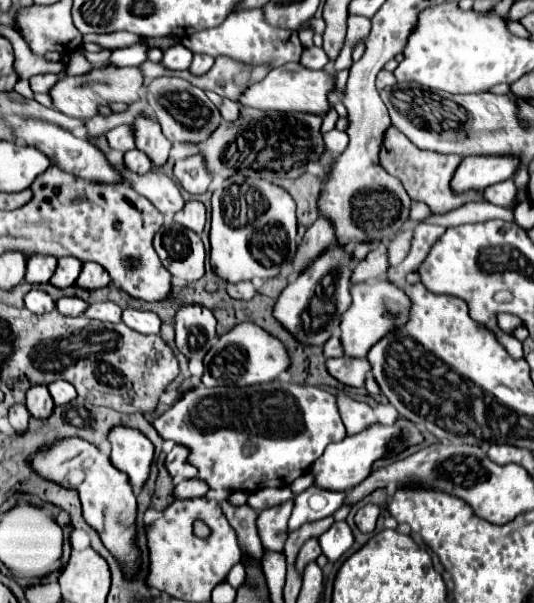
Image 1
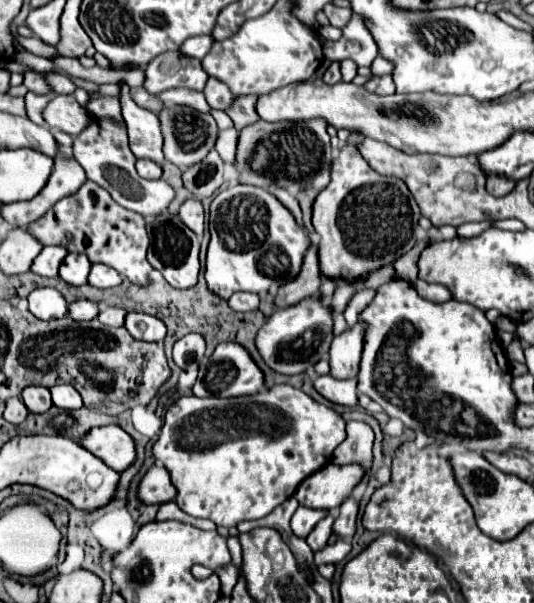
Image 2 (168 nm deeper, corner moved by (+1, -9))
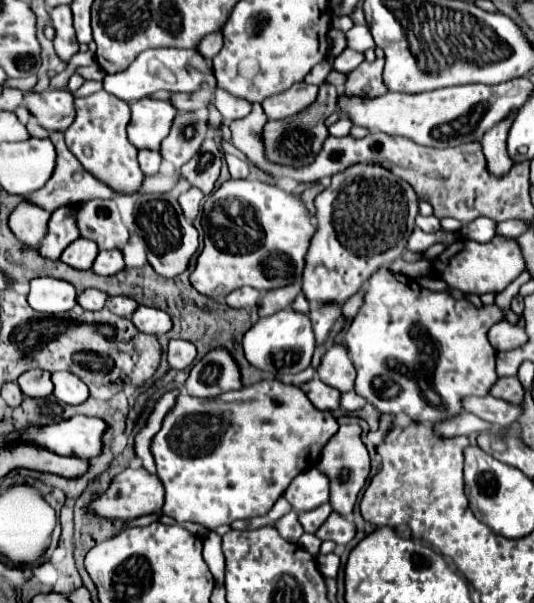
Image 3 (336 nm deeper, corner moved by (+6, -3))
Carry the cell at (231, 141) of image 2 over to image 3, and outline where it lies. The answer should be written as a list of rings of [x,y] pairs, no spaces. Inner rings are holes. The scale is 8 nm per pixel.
[[[227,154],[227,164],[229,164],[231,178],[247,178],[249,176],[249,164],[245,164],[243,160],[239,160],[237,156]]]

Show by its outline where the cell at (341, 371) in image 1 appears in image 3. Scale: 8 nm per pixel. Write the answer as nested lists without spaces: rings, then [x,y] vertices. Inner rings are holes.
[[[315,378],[311,382],[305,382],[301,386],[301,390],[305,392],[309,402],[317,410],[329,410],[329,412],[333,412],[333,410],[339,408],[339,396],[341,396],[341,392],[333,390],[331,386],[325,386],[323,382],[319,382],[319,378]]]

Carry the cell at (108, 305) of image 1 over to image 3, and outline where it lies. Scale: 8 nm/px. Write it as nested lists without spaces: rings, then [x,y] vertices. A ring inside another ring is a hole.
[[[111,296],[107,302],[107,308],[113,310],[113,314],[121,314],[121,316],[131,316],[137,310],[137,302],[129,296]]]

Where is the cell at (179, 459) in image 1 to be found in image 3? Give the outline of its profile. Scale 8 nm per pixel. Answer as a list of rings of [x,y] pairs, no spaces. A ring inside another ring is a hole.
[[[137,468],[137,470],[123,470],[119,472],[109,488],[95,496],[89,504],[87,504],[87,512],[97,516],[97,518],[105,518],[105,520],[133,520],[145,514],[161,514],[163,508],[163,486],[161,480],[153,474],[149,474],[145,468]]]

